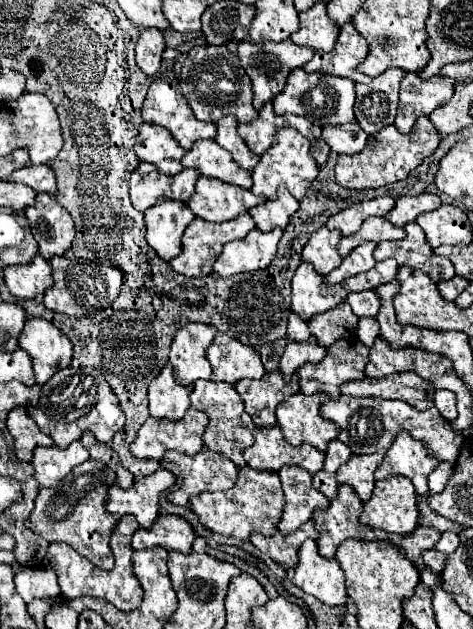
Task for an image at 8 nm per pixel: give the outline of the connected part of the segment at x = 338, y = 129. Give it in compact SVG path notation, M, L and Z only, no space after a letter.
M346 123L346 125L336 125L336 127L332 125L322 127L322 139L336 153L356 155L366 147L368 135L358 123Z

